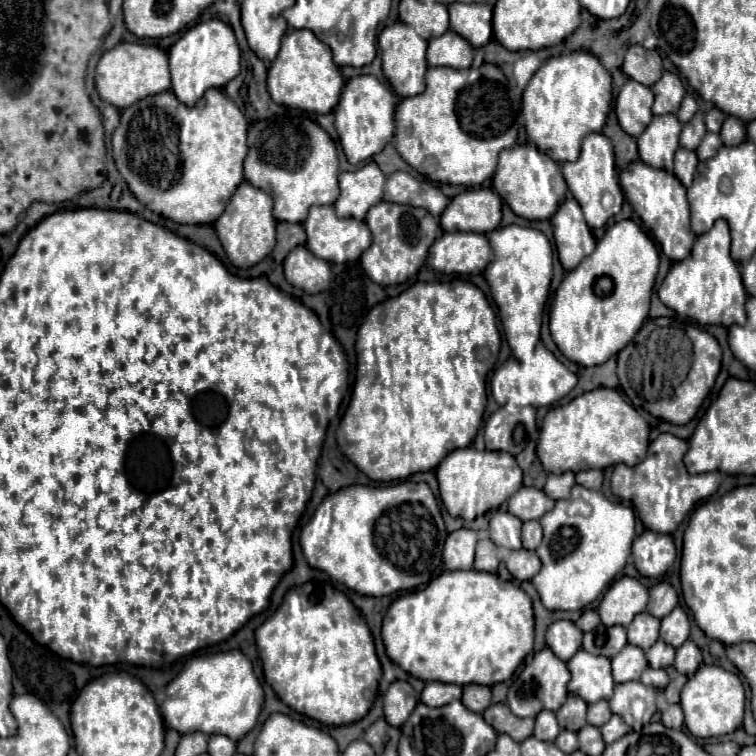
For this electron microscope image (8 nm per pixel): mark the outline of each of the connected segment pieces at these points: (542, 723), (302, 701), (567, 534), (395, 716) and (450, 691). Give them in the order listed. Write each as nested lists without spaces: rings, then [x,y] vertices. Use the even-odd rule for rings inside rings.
[[[541,710],[535,718],[533,736],[539,740],[545,740],[545,742],[553,742],[557,738],[557,734],[559,734],[559,724],[557,724],[555,714],[549,710]]]
[[[307,582],[291,588],[277,612],[255,630],[259,658],[263,662],[265,680],[271,684],[275,694],[295,712],[305,714],[329,726],[341,726],[361,720],[378,694],[381,664],[375,654],[375,644],[367,622],[351,600],[335,590],[331,584]]]
[[[577,484],[571,496],[557,500],[555,508],[543,514],[539,522],[543,528],[543,542],[535,554],[539,554],[543,568],[531,582],[545,608],[583,610],[623,572],[635,538],[635,512],[629,504],[609,500],[601,490],[587,490]],[[575,502],[581,502],[583,508],[589,506],[587,514],[579,514],[579,504]]]
[[[393,682],[383,698],[383,710],[385,710],[385,720],[391,726],[401,726],[411,710],[417,706],[417,694],[411,688],[409,682]]]
[[[429,682],[421,694],[421,702],[427,702],[427,706],[445,706],[447,702],[459,698],[461,698],[461,688],[443,682]]]

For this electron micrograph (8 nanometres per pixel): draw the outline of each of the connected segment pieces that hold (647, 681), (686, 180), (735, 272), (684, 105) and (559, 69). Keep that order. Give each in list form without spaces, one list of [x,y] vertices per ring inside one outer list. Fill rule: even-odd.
[[[651,666],[645,668],[645,672],[641,674],[641,682],[645,686],[659,686],[659,688],[665,688],[667,682],[669,682],[669,676],[665,674],[665,670],[655,670]]]
[[[679,148],[675,152],[675,176],[683,182],[683,186],[691,186],[695,168],[697,168],[697,154],[687,148]]]
[[[717,220],[715,226],[697,236],[695,246],[691,254],[675,262],[665,276],[661,288],[657,290],[661,302],[675,310],[677,314],[689,316],[697,320],[699,324],[721,324],[721,326],[731,326],[731,324],[745,324],[745,300],[747,292],[741,282],[741,272],[737,262],[731,258],[731,236],[729,236],[729,226],[725,220]]]
[[[685,96],[683,102],[681,102],[681,108],[679,108],[679,112],[677,112],[677,118],[679,118],[681,124],[685,124],[685,122],[691,120],[691,116],[693,116],[695,112],[697,112],[697,102],[695,102],[695,98],[693,98],[693,96]]]
[[[583,50],[551,56],[541,64],[523,90],[521,112],[525,118],[527,140],[555,162],[573,162],[579,158],[581,140],[591,132],[601,132],[611,100],[611,74],[597,56]]]

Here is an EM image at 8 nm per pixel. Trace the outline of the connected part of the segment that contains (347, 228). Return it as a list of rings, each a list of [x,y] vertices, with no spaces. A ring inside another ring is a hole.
[[[313,206],[305,220],[305,232],[307,232],[307,248],[315,256],[333,264],[355,262],[363,254],[363,250],[371,246],[371,232],[367,230],[367,224],[353,218],[339,218],[333,206]]]

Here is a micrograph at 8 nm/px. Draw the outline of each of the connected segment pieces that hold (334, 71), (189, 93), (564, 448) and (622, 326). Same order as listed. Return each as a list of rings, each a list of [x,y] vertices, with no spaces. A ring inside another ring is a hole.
[[[289,30],[283,36],[281,50],[269,68],[267,90],[277,104],[327,114],[337,106],[343,82],[345,80],[339,66],[333,62],[331,48],[327,44],[323,44],[311,30]]]
[[[221,20],[199,22],[189,28],[169,50],[171,66],[171,88],[179,102],[193,106],[205,90],[223,88],[229,80],[239,74],[239,46],[233,30]]]
[[[595,388],[591,392],[577,396],[569,404],[555,406],[547,412],[543,424],[539,427],[536,453],[545,472],[561,474],[567,470],[579,472],[591,468],[607,468],[619,462],[627,466],[635,466],[647,456],[647,444],[649,444],[649,424],[643,420],[643,416],[633,408],[625,396],[619,390]]]
[[[621,220],[609,226],[605,236],[597,242],[595,252],[583,258],[583,262],[577,268],[569,270],[555,292],[553,306],[549,312],[549,330],[557,348],[569,360],[581,366],[603,364],[611,356],[615,356],[621,348],[625,348],[647,318],[657,268],[659,268],[657,248],[633,220]]]

